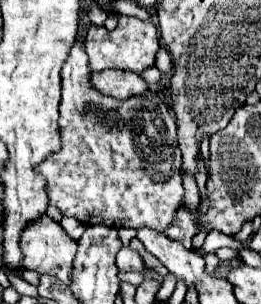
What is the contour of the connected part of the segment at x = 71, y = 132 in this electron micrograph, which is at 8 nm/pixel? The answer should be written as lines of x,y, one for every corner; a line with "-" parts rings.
74,42
70,56
62,68
62,102
60,102
60,132
62,150
48,156
36,172
46,178
46,192
50,204
56,206
62,216
72,216
82,224
104,224
110,228
154,228
158,232
166,230
178,204
182,204
182,156
176,136
176,118
166,108
158,92
144,92
132,96
130,100
114,100
102,96
90,88
88,56
80,42

